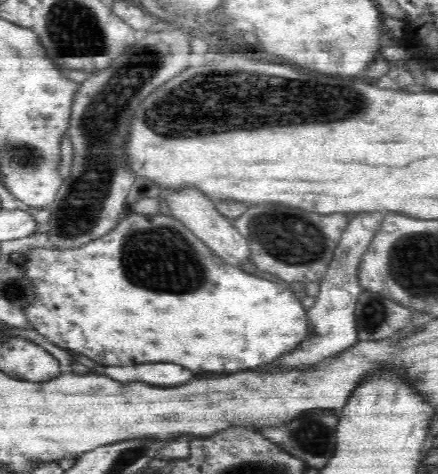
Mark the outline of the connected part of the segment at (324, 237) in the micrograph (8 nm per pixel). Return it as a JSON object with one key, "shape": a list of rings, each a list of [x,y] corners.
{"shape":[[[258,204],[258,206],[250,206],[248,212],[241,214],[233,222],[233,226],[245,237],[249,247],[249,260],[254,263],[256,269],[260,271],[270,272],[277,278],[280,278],[281,283],[304,283],[322,280],[327,266],[334,258],[334,252],[340,244],[340,239],[350,215],[347,214],[310,214],[304,210],[296,210],[290,206],[282,206],[276,204],[272,208],[272,204]]]}

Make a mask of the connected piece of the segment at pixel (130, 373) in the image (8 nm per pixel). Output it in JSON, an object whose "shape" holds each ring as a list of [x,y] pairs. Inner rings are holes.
{"shape":[[[156,362],[156,364],[140,364],[140,366],[96,366],[90,370],[118,378],[120,382],[148,382],[154,386],[176,386],[194,378],[194,374],[172,362]]]}

